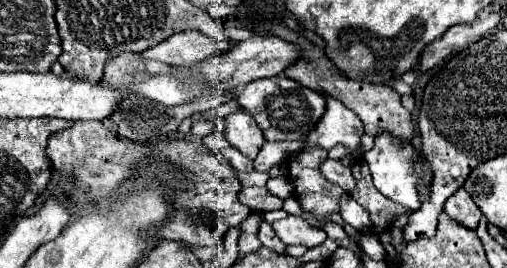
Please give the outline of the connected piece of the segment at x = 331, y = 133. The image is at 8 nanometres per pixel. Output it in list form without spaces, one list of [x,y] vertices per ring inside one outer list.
[[[327,96],[327,114],[319,120],[319,126],[305,136],[305,148],[321,146],[323,150],[331,150],[339,144],[345,148],[363,154],[361,136],[365,134],[363,124],[357,114],[353,114],[339,100],[331,100]]]

